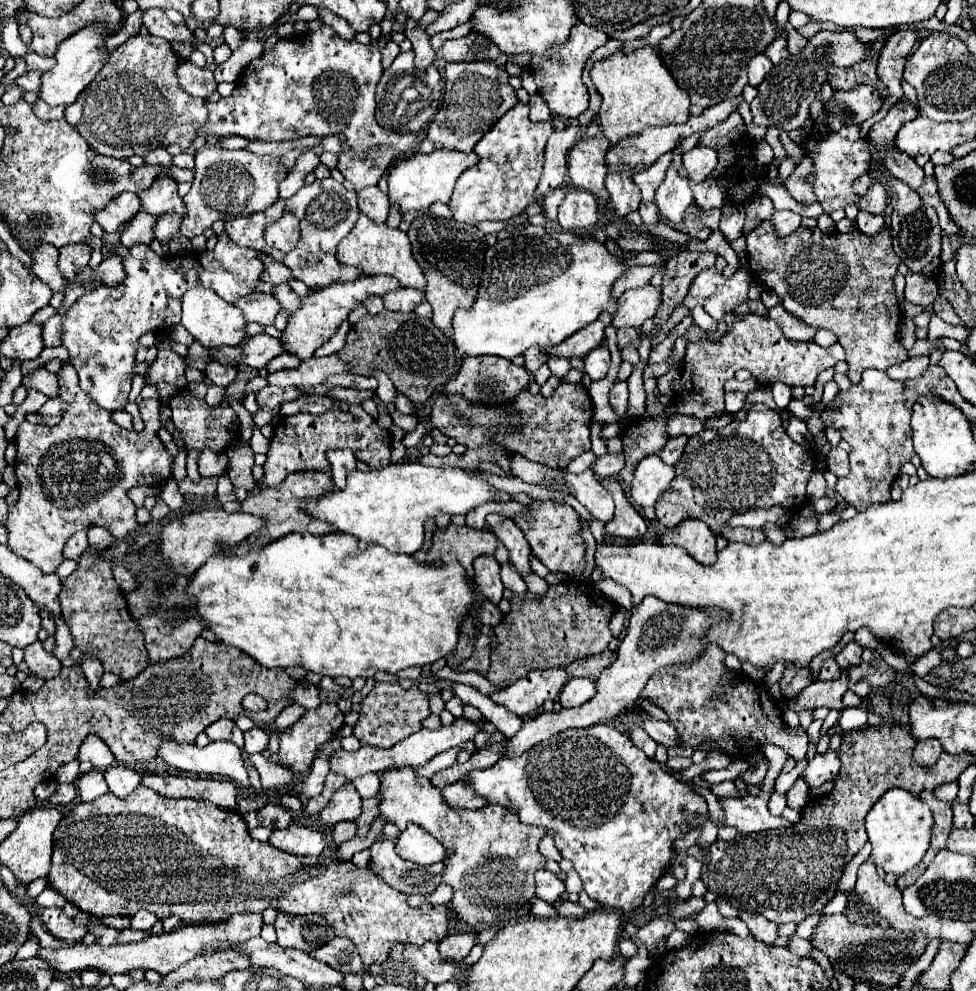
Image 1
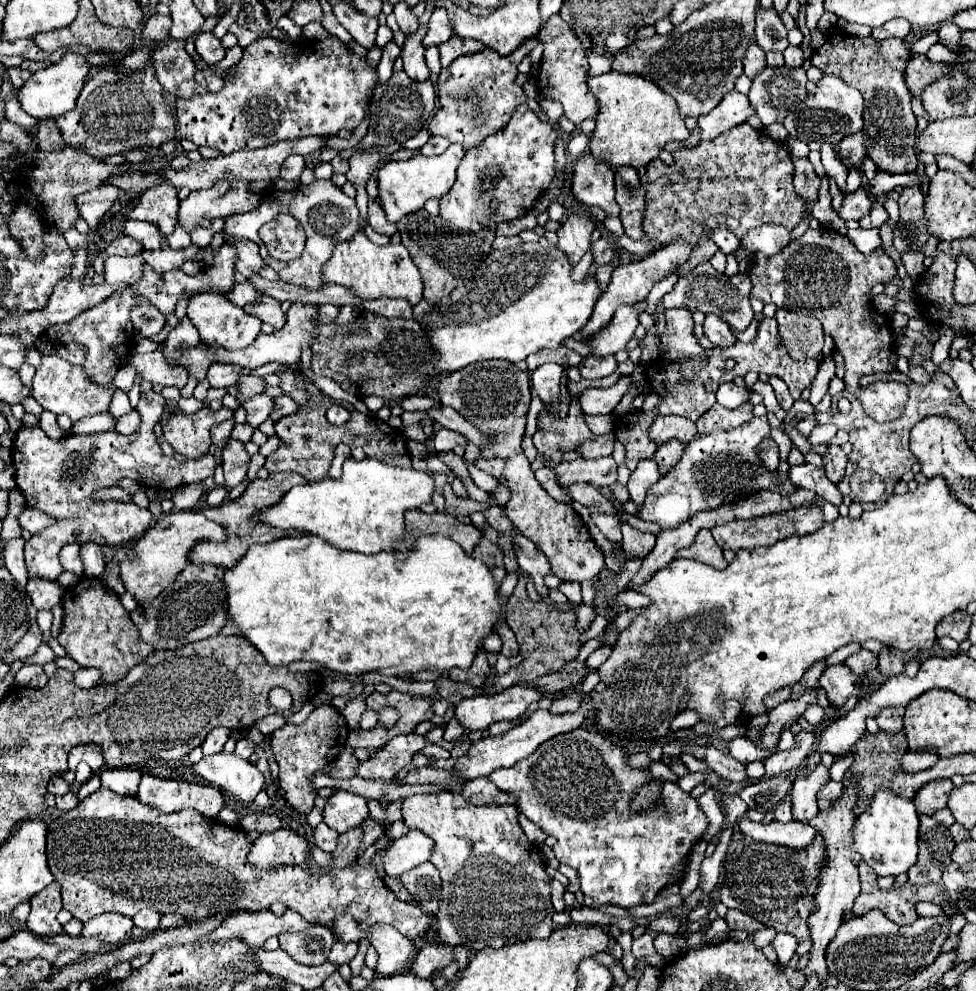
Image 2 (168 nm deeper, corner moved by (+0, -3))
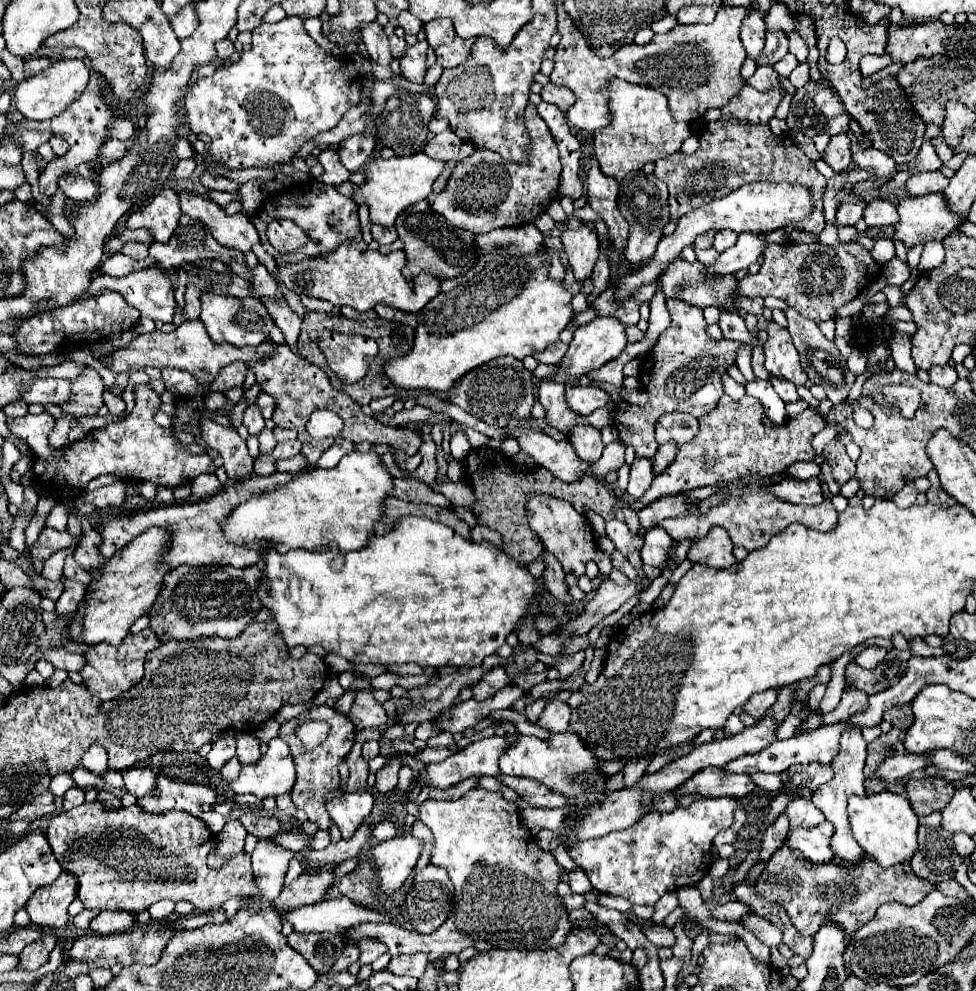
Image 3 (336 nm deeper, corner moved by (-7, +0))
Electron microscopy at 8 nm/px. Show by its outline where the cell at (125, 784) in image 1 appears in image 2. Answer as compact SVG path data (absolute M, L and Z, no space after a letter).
M107 768L99 772L99 778L105 788L113 790L119 796L135 796L141 780L141 772L129 768L113 768L113 770Z

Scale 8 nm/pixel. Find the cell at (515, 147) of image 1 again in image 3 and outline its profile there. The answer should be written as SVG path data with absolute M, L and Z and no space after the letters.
M532 103L526 107L524 119L526 129L532 137L530 163L526 165L506 163L504 159L500 159L498 153L492 153L490 149L476 149L470 157L458 161L442 193L428 195L428 203L436 213L446 217L452 225L478 235L498 227L532 223L548 209L548 205L556 199L562 171L558 147L550 135L548 125L538 115Z

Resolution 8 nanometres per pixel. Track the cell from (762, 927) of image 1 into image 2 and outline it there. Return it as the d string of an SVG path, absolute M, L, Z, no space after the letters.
M729 910L725 916L725 922L729 924L731 930L745 930L745 932L757 932L763 930L765 924L757 922L753 916L741 912L741 910Z

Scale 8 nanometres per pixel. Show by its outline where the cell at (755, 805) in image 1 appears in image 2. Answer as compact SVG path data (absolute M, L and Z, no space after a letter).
M741 816L739 818L739 828L743 832L743 836L751 836L755 842L767 842L767 844L781 844L781 846L787 846L787 848L793 848L793 850L805 850L817 830L811 828L809 824L803 824L803 822L769 822L769 824L763 824L763 822L753 822L749 820L749 816Z

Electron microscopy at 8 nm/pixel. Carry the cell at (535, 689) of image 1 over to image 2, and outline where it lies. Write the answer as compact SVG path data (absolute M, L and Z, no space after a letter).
M517 684L497 696L463 698L455 708L455 716L467 730L487 730L491 722L517 720L527 712L531 702L539 702L541 698L541 690Z

